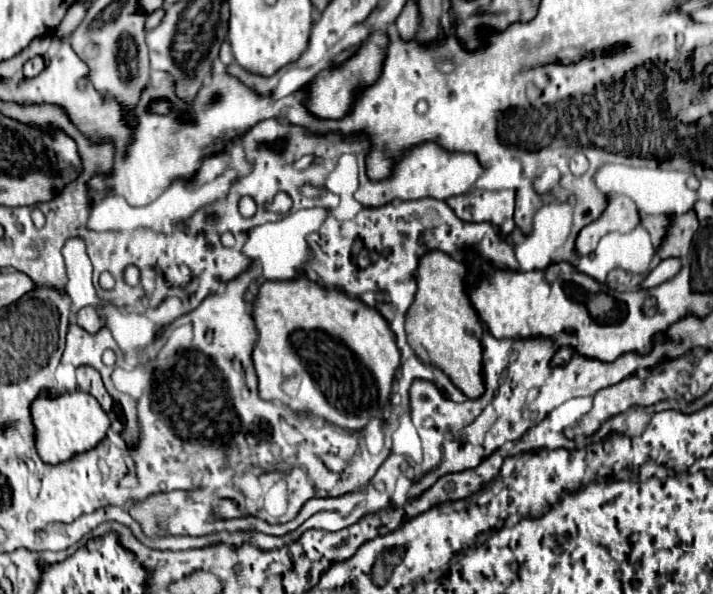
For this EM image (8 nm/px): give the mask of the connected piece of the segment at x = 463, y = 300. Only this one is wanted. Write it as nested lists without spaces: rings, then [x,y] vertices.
[[[429,251],[427,255],[423,255],[423,259],[419,259],[419,265],[417,265],[417,293],[405,317],[405,331],[407,331],[407,343],[411,345],[411,349],[423,363],[437,365],[453,381],[453,385],[465,393],[465,397],[477,399],[483,393],[483,379],[481,379],[483,327],[467,297],[465,277],[467,277],[467,265],[463,261],[455,261],[443,251]]]

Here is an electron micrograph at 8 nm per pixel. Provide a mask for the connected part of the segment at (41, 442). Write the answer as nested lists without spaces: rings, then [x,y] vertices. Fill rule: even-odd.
[[[67,391],[57,397],[41,393],[31,405],[31,419],[35,427],[35,447],[45,463],[61,463],[71,459],[75,453],[93,449],[107,433],[111,421],[101,409],[97,399],[85,391]]]

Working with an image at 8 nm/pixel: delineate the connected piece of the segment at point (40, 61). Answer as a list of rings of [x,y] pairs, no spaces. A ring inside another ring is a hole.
[[[37,55],[37,57],[33,57],[33,59],[29,59],[29,61],[25,63],[23,73],[25,73],[25,77],[35,77],[35,75],[39,75],[43,69],[45,69],[45,59],[43,59],[41,55]]]

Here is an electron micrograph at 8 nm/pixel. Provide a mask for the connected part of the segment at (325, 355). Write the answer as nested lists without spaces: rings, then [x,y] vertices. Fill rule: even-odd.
[[[297,275],[295,279],[289,279],[289,281],[265,281],[261,283],[257,295],[253,297],[251,301],[253,305],[253,319],[255,319],[255,327],[259,331],[257,335],[257,343],[253,347],[253,353],[251,353],[251,359],[253,359],[253,365],[255,365],[255,373],[257,373],[257,379],[259,379],[259,397],[261,399],[269,399],[269,401],[281,401],[285,403],[287,407],[291,407],[293,411],[311,411],[319,417],[323,417],[325,421],[333,423],[333,425],[339,425],[343,429],[349,429],[349,431],[359,431],[363,429],[371,417],[381,417],[381,401],[385,401],[389,397],[389,391],[391,391],[391,381],[393,381],[393,375],[399,367],[399,349],[395,345],[395,333],[391,331],[389,323],[385,321],[385,317],[377,311],[377,309],[371,309],[367,307],[363,301],[359,301],[357,297],[351,297],[351,295],[343,295],[343,291],[335,291],[335,289],[325,289],[321,287],[317,281],[311,281],[307,275]],[[293,371],[299,371],[301,373],[301,385],[299,385],[299,395],[297,397],[287,397],[279,385],[283,383],[283,379],[293,373]]]

